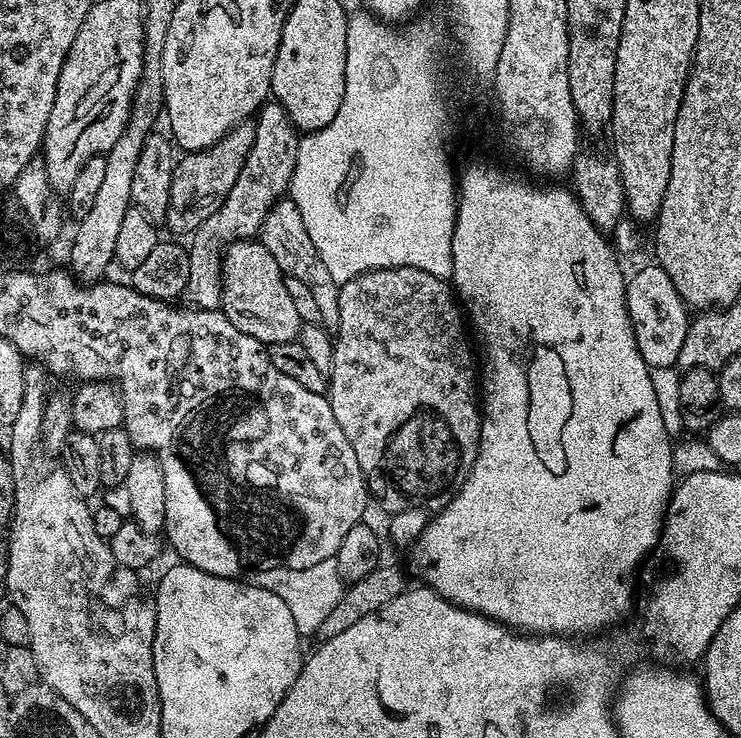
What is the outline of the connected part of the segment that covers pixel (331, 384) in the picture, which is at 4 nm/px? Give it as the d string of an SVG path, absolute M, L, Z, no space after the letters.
M402 266L401 268L379 268L373 272L364 272L361 276L350 278L350 282L341 284L338 294L338 314L340 326L334 332L332 369L326 374L326 395L334 410L334 418L338 418L338 426L342 426L342 434L346 434L350 446L354 446L354 454L358 457L358 466L362 466L362 474L368 485L368 491L375 499L376 496L380 499L381 506L386 510L385 513L402 512L419 505L416 504L419 500L424 500L425 506L423 507L429 513L435 514L446 507L449 502L447 495L440 495L448 491L451 493L453 489L463 484L474 466L480 449L482 408L478 403L478 372L475 367L472 369L472 352L468 349L467 338L464 337L466 320L462 315L461 305L449 281L434 278L434 274L426 274L426 270L418 270L414 266Z

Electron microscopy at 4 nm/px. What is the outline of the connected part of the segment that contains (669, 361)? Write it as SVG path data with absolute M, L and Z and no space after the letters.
M649 262L645 268L640 268L633 276L631 273L627 277L624 297L634 330L634 342L638 342L638 354L642 354L649 369L673 367L680 359L682 342L686 339L690 309L678 294L678 290L674 290L670 274L666 274L666 270L662 270L659 264Z

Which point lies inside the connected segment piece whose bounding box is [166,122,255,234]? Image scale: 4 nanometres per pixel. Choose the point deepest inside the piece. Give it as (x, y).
(201, 181)

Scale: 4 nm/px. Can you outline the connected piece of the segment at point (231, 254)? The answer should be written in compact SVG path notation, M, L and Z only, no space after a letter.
M259 239L236 240L222 252L220 308L242 334L258 338L265 346L296 340L300 334L302 321L286 291L285 275L278 262L274 262L274 254Z

